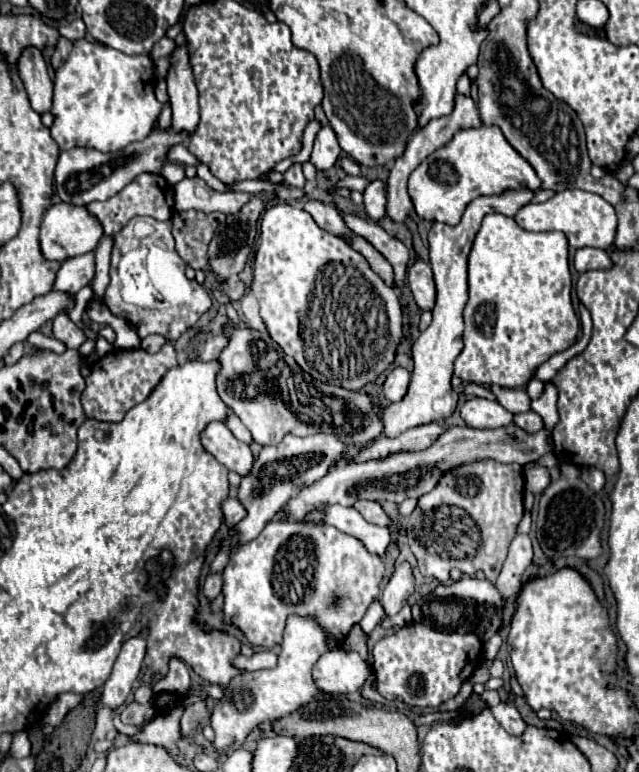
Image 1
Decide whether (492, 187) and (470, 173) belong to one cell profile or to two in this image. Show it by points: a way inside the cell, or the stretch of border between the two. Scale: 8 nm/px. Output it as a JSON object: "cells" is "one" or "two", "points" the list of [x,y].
{"cells":"one","points":[[495,184]]}

